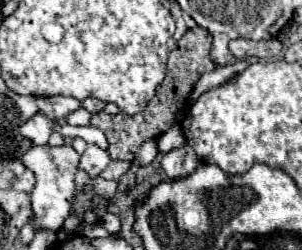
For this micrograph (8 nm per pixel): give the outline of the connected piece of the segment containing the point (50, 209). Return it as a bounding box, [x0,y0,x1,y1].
[23,145,79,231]

